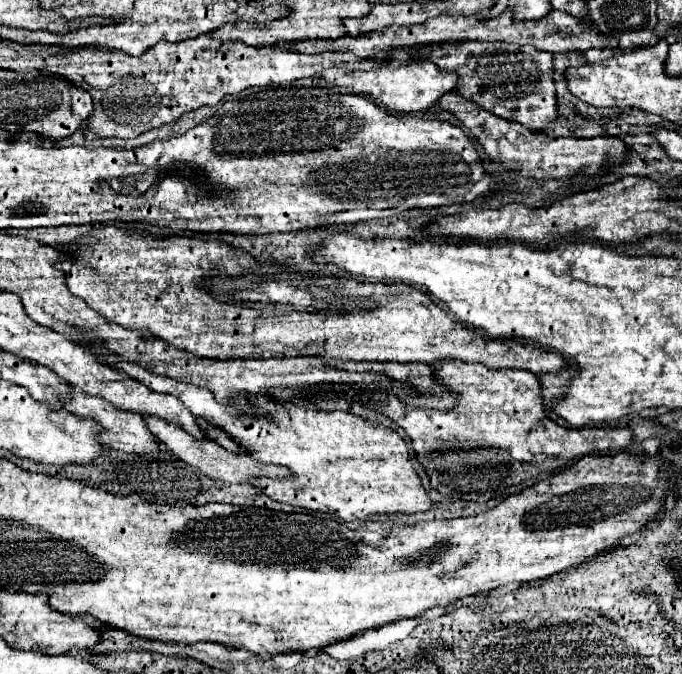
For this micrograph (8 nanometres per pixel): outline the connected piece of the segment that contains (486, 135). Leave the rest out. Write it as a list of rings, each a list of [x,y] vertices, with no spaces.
[[[447,93],[439,99],[439,103],[445,111],[453,113],[455,119],[461,125],[465,125],[467,131],[471,131],[471,135],[483,145],[485,155],[491,161],[505,165],[511,171],[517,171],[517,175],[521,175],[521,177],[533,177],[533,179],[545,181],[545,179],[569,177],[569,175],[575,175],[577,171],[585,171],[587,175],[593,175],[593,173],[607,169],[605,159],[625,157],[625,145],[617,137],[593,137],[593,139],[559,137],[559,139],[551,139],[543,133],[529,131],[527,127],[523,127],[515,121],[495,117],[489,111],[483,111],[483,107],[463,99],[463,95],[459,95],[459,93]]]

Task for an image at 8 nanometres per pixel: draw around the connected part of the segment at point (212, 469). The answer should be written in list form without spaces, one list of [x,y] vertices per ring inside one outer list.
[[[143,417],[149,431],[155,435],[155,439],[159,439],[159,443],[163,443],[171,453],[175,453],[181,461],[185,461],[187,465],[197,467],[201,473],[205,473],[211,479],[219,479],[225,483],[253,483],[257,477],[267,475],[265,471],[261,471],[257,465],[253,465],[251,469],[245,465],[245,455],[237,455],[231,453],[223,447],[219,447],[217,443],[209,441],[209,439],[195,439],[193,435],[189,435],[185,429],[181,429],[177,423],[171,421],[163,421],[159,417]]]

